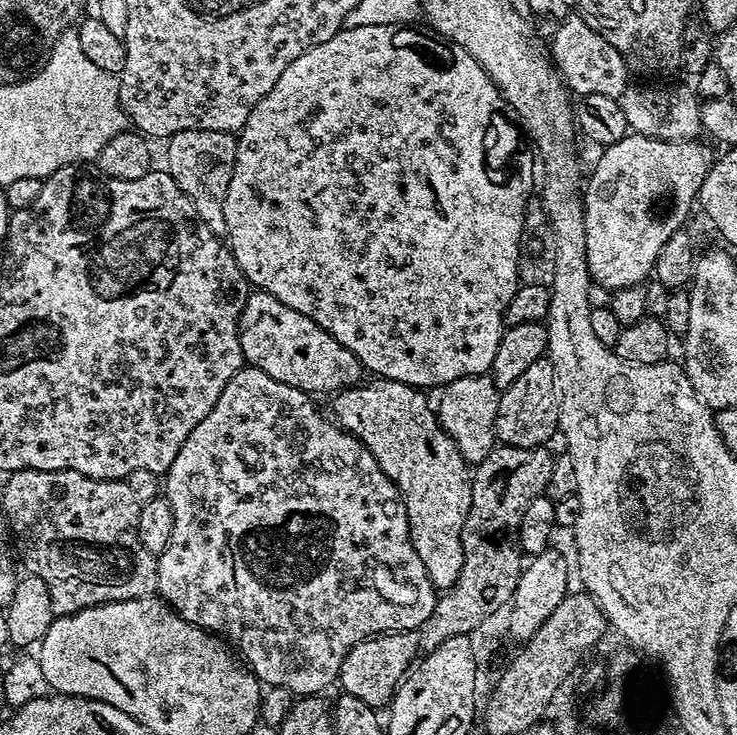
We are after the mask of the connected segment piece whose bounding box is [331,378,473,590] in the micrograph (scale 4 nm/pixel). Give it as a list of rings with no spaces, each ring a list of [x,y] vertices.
[[[372,378],[372,381],[361,382],[355,388],[344,388],[331,397],[332,412],[337,424],[345,432],[357,436],[374,454],[378,466],[394,482],[400,492],[400,498],[406,506],[410,542],[422,558],[422,566],[426,566],[426,574],[437,590],[447,590],[458,582],[458,574],[462,574],[464,551],[462,550],[462,526],[466,526],[466,514],[470,514],[470,498],[472,497],[473,469],[462,458],[458,446],[442,430],[440,420],[436,416],[433,405],[419,388],[412,388],[397,380]]]

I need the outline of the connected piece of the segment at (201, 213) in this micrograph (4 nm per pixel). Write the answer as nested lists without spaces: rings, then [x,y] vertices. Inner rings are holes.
[[[182,130],[167,137],[168,164],[166,170],[174,182],[190,198],[198,218],[217,238],[227,237],[226,190],[230,190],[230,178],[234,178],[237,137],[231,132],[218,130]]]

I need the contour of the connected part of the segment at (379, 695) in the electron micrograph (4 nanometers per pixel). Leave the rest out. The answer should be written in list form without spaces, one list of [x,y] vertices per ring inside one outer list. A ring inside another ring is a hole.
[[[416,630],[370,636],[367,640],[358,642],[358,646],[354,646],[350,654],[346,654],[338,677],[339,687],[344,687],[341,688],[343,695],[358,698],[366,702],[366,706],[377,710],[387,709],[396,696],[397,688],[400,687],[421,652],[420,634]]]

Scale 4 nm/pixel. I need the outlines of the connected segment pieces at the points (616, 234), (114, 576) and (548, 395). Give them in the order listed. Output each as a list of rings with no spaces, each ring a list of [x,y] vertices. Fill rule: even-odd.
[[[629,134],[623,136],[618,142],[607,145],[603,149],[604,152],[596,160],[596,165],[592,168],[592,177],[587,180],[586,187],[583,189],[582,195],[584,198],[584,221],[586,222],[586,258],[588,259],[588,273],[592,276],[593,285],[599,286],[600,284],[607,290],[619,290],[626,286],[634,286],[635,284],[644,284],[645,281],[653,275],[654,265],[658,258],[658,250],[662,250],[662,246],[666,246],[666,242],[670,239],[670,234],[681,231],[685,227],[684,219],[688,216],[688,211],[691,210],[692,204],[697,203],[700,195],[700,187],[704,181],[704,176],[708,173],[709,168],[714,163],[714,155],[707,148],[706,145],[700,144],[699,139],[695,140],[655,140],[649,136],[642,136],[639,134]],[[663,196],[669,196],[672,199],[672,212],[668,212],[665,216],[659,216],[658,213],[652,212],[656,208],[656,203],[659,202]]]
[[[22,470],[21,472],[11,473],[7,477],[8,480],[4,484],[4,512],[2,512],[3,519],[7,520],[9,525],[14,526],[15,531],[16,528],[20,531],[20,544],[24,547],[24,564],[22,560],[22,568],[25,573],[31,574],[33,576],[37,576],[38,578],[42,578],[42,582],[46,582],[46,586],[50,590],[50,602],[52,603],[52,615],[53,617],[59,618],[61,616],[72,616],[75,612],[81,612],[82,610],[86,610],[87,608],[99,608],[102,604],[116,604],[120,600],[140,600],[144,596],[151,596],[153,593],[157,591],[160,579],[158,578],[158,570],[156,569],[156,565],[158,563],[157,557],[154,557],[150,554],[150,550],[146,550],[142,546],[142,542],[138,542],[138,538],[134,534],[134,529],[138,526],[138,514],[140,513],[140,505],[142,503],[141,497],[136,497],[136,492],[134,489],[128,485],[128,482],[124,480],[95,480],[94,478],[90,478],[89,476],[83,476],[82,474],[78,474],[74,470],[58,470],[57,472],[39,472],[38,470]]]
[[[536,360],[524,373],[518,374],[518,382],[500,393],[496,438],[509,448],[538,448],[547,445],[548,439],[557,435],[560,427],[560,395],[556,389],[556,375],[552,361]]]

